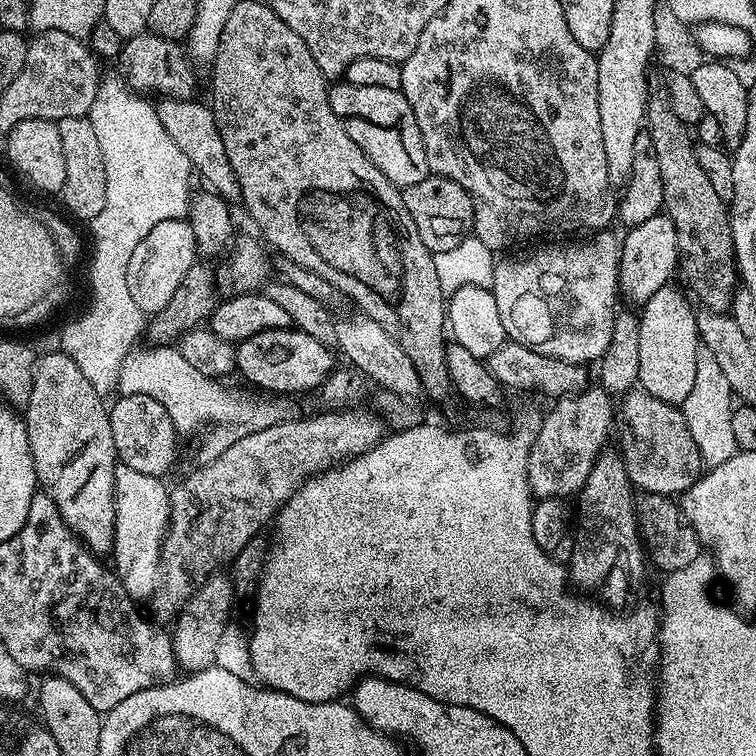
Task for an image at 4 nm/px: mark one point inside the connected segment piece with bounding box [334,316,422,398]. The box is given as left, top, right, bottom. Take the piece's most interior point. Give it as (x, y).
(369, 349)

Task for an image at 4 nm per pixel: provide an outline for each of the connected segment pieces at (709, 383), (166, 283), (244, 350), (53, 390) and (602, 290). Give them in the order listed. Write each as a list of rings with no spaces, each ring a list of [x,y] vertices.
[[[700,347],[696,359],[694,390],[690,390],[690,394],[686,394],[682,411],[686,418],[686,426],[700,451],[701,461],[708,468],[716,468],[731,456],[736,455],[738,451],[731,430],[733,409],[734,393],[730,382],[726,382],[726,374],[722,374],[722,366],[718,366],[718,361],[714,358],[714,354],[710,354],[708,348]]]
[[[187,219],[158,222],[142,242],[138,242],[134,254],[130,254],[130,266],[126,266],[126,286],[130,286],[130,298],[138,310],[145,314],[161,312],[174,298],[174,290],[182,286],[182,278],[186,278],[186,270],[197,263],[198,253],[194,230]]]
[[[292,328],[266,330],[236,345],[236,372],[244,375],[250,383],[265,388],[268,391],[265,393],[268,394],[315,393],[337,367],[337,357],[334,352],[332,357],[331,351],[333,352],[333,349],[329,345],[318,342],[318,338],[310,338],[310,334],[299,330]]]
[[[53,350],[37,359],[27,412],[28,441],[39,487],[54,498],[66,526],[92,553],[111,553],[116,537],[118,461],[105,401],[78,370],[74,358]]]
[[[601,230],[585,240],[588,240],[585,244],[556,242],[553,248],[540,248],[529,256],[512,256],[509,260],[495,261],[490,291],[494,294],[494,302],[498,302],[498,314],[502,314],[504,335],[509,341],[525,344],[543,356],[585,366],[603,356],[606,346],[610,346],[612,341],[614,318],[618,311],[620,244],[612,230]]]

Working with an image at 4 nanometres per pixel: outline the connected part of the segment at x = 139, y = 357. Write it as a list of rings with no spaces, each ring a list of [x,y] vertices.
[[[137,346],[129,352],[128,356],[122,362],[118,382],[116,387],[120,396],[129,396],[130,394],[146,394],[146,398],[154,398],[154,402],[162,402],[166,406],[166,414],[174,422],[177,433],[181,437],[188,436],[191,432],[196,432],[199,428],[204,428],[207,424],[220,424],[220,432],[224,435],[223,443],[232,444],[238,438],[246,434],[254,434],[258,430],[266,430],[266,426],[274,426],[285,419],[286,412],[280,409],[279,399],[264,398],[268,400],[259,400],[256,396],[243,396],[240,392],[231,392],[228,388],[223,388],[221,381],[215,376],[202,374],[202,370],[194,370],[186,358],[182,358],[179,347],[176,346]]]

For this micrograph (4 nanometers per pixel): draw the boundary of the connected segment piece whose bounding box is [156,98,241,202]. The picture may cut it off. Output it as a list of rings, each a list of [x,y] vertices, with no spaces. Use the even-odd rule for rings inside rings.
[[[164,98],[156,104],[158,122],[166,126],[166,134],[174,138],[178,150],[186,154],[193,169],[205,180],[207,187],[227,202],[239,201],[240,187],[234,174],[234,166],[230,166],[230,158],[226,158],[226,146],[222,142],[222,134],[216,125],[216,119],[207,103],[199,104],[196,98],[174,100]]]

